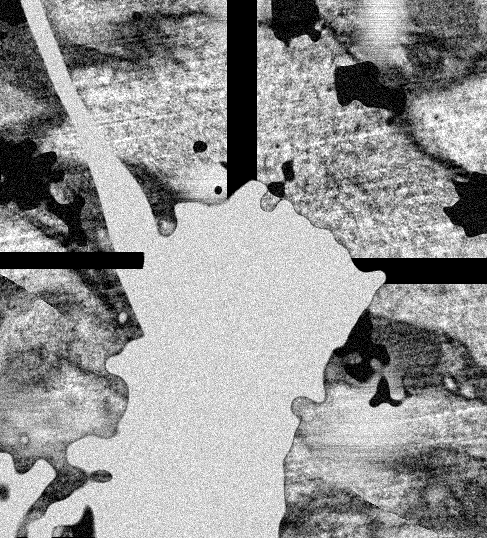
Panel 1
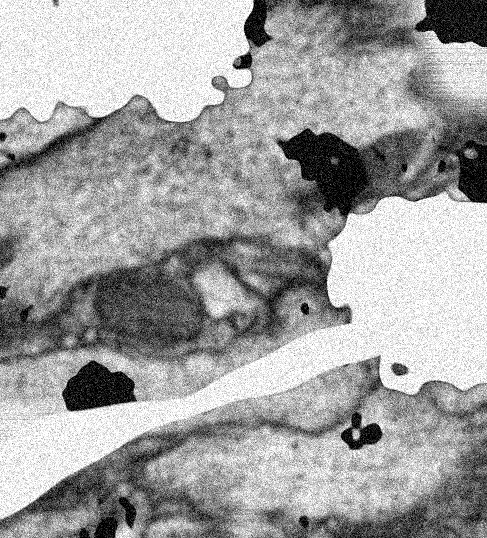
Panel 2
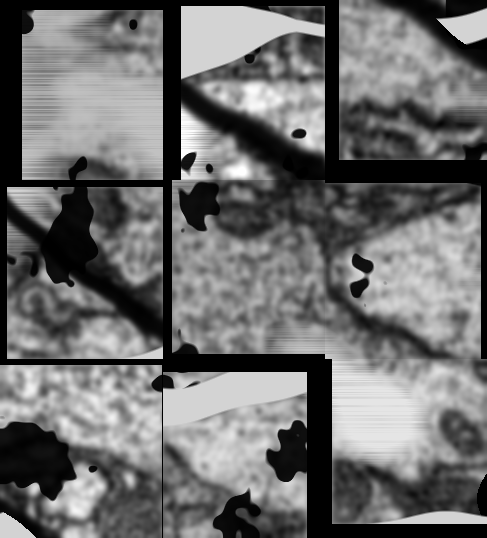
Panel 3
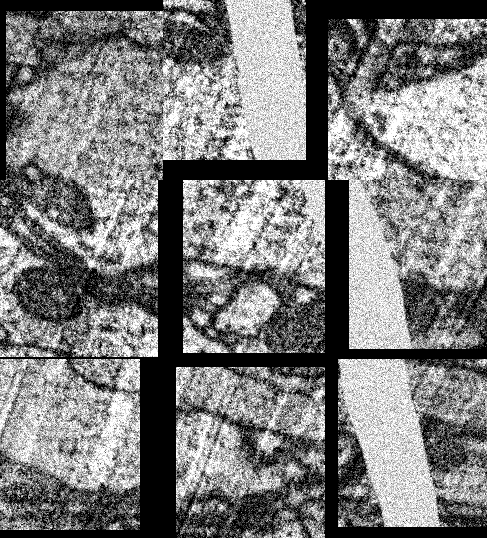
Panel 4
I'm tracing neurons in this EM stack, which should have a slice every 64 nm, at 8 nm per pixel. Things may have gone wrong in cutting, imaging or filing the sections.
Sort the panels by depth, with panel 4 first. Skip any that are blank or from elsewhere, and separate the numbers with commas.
4, 3, 2, 1

